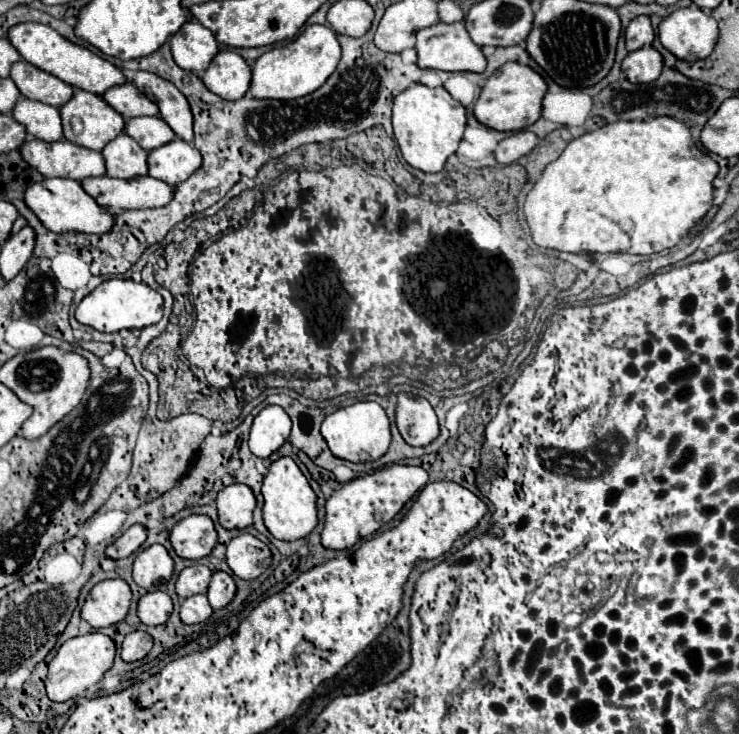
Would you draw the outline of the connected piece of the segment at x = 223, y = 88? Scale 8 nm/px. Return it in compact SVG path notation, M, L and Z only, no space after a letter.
M223 50L213 58L201 80L217 96L227 100L239 100L249 90L251 66L237 52Z

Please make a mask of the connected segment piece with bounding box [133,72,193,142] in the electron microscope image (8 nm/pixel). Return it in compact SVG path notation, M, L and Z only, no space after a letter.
M135 72L133 84L159 106L161 118L171 126L171 130L179 138L183 138L185 142L193 142L191 106L175 84L151 72Z

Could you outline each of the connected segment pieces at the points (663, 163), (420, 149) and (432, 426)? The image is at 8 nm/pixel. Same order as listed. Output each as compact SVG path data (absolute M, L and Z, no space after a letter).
M651 118L645 122L625 122L625 120L617 120L611 124L605 124L603 128L597 128L593 132L585 132L583 136L575 138L573 142L569 142L569 146L561 152L561 156L553 162L549 162L543 170L543 174L539 176L539 180L535 182L535 186L531 188L531 192L527 194L525 200L525 218L527 224L531 228L531 236L533 242L541 248L551 248L551 250L561 250L561 252L627 252L627 254L655 254L655 252L663 252L673 248L691 228L697 220L701 220L707 210L711 208L713 202L713 178L717 176L719 166L717 162L703 154L691 138L689 128L683 122L677 122L675 118Z
M413 84L403 90L393 104L393 130L399 150L409 166L421 172L441 172L451 154L457 152L465 132L465 106L451 98L451 94L439 86L429 88Z
M397 394L395 424L403 440L411 446L427 446L439 436L439 424L433 406L419 396Z

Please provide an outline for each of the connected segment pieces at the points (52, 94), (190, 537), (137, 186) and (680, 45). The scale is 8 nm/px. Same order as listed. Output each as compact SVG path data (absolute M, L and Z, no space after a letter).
M19 60L13 64L11 80L17 84L19 92L25 98L31 98L55 108L65 106L73 98L73 86L69 86L67 82L59 80L49 72L39 70L37 66L25 60Z
M191 514L173 526L169 540L177 556L199 560L211 554L217 542L217 532L209 516Z
M111 176L85 178L81 186L101 206L117 210L145 210L161 208L173 200L173 186L153 176L139 176L133 180L117 180Z
M697 6L679 8L659 24L661 44L687 62L707 58L715 48L717 36L717 22Z

